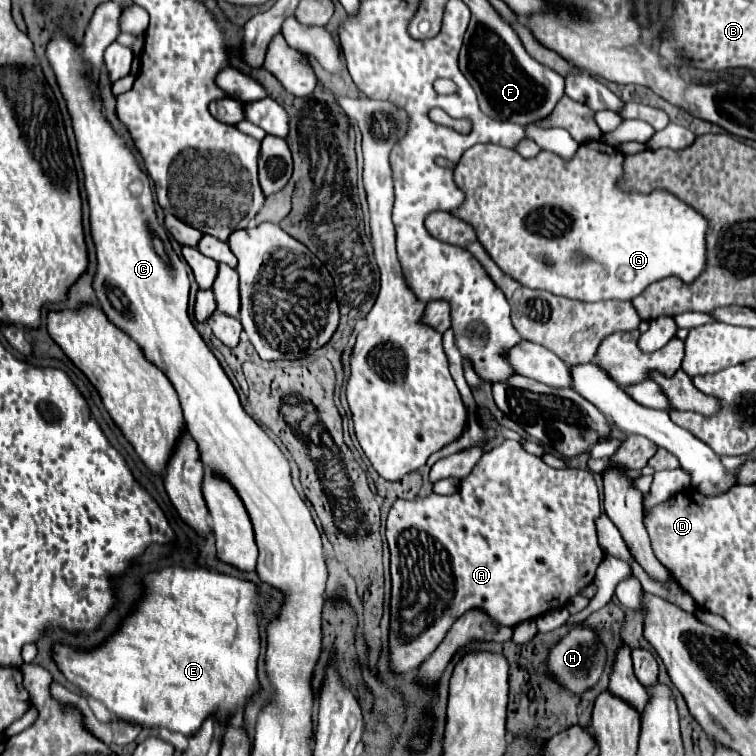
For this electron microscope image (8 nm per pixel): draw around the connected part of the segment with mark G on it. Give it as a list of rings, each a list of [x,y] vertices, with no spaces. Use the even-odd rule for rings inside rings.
[[[585,142],[581,144],[581,148],[577,150],[577,154],[573,156],[573,160],[565,162],[561,160],[557,154],[541,150],[535,158],[521,158],[515,150],[511,148],[503,148],[503,146],[495,146],[495,144],[477,144],[473,148],[469,148],[455,172],[453,178],[457,180],[457,186],[461,188],[461,192],[465,192],[465,204],[461,204],[461,208],[453,210],[453,216],[457,216],[459,220],[465,220],[467,224],[473,226],[481,246],[485,248],[485,252],[493,258],[493,262],[513,280],[521,282],[527,288],[537,288],[537,290],[547,290],[555,296],[565,296],[565,298],[573,298],[573,300],[581,300],[581,302],[599,302],[599,300],[633,300],[635,296],[639,296],[649,284],[669,278],[669,276],[677,276],[683,282],[693,282],[703,270],[705,270],[705,234],[707,234],[707,220],[699,214],[693,212],[691,206],[687,206],[685,202],[681,202],[679,198],[675,198],[669,192],[651,192],[651,194],[637,194],[637,192],[623,192],[615,186],[615,182],[621,178],[623,174],[623,154],[603,142]]]

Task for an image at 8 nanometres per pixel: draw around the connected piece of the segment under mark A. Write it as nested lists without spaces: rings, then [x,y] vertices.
[[[505,440],[499,446],[487,450],[481,456],[481,460],[477,462],[477,466],[473,468],[473,472],[461,480],[461,488],[453,496],[439,496],[439,494],[431,492],[427,498],[413,500],[413,502],[397,500],[391,506],[389,516],[387,516],[387,542],[389,542],[389,550],[391,550],[391,620],[389,620],[389,640],[387,640],[389,670],[393,674],[401,676],[401,674],[409,674],[415,668],[419,668],[431,656],[431,652],[441,644],[441,640],[445,638],[445,634],[449,632],[453,622],[467,610],[477,608],[501,626],[515,626],[523,620],[533,620],[541,614],[567,606],[569,600],[579,592],[579,588],[593,582],[597,566],[601,564],[601,560],[605,556],[597,542],[597,530],[595,530],[595,518],[599,514],[601,514],[599,492],[597,492],[597,484],[589,470],[551,468],[551,466],[543,464],[543,460],[539,456],[525,452],[521,448],[521,444],[515,440]]]

